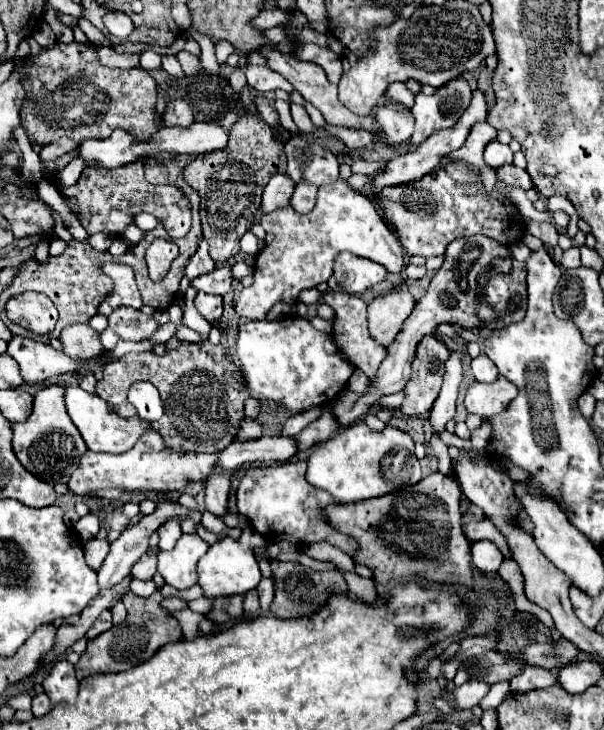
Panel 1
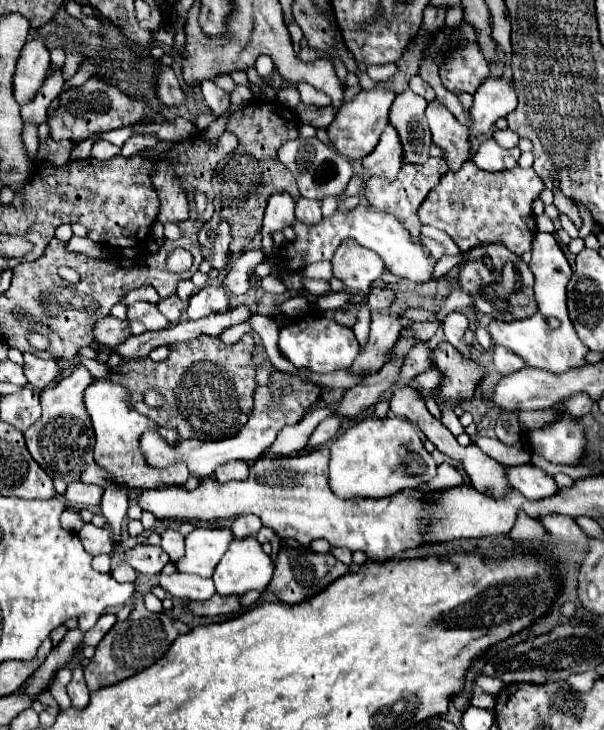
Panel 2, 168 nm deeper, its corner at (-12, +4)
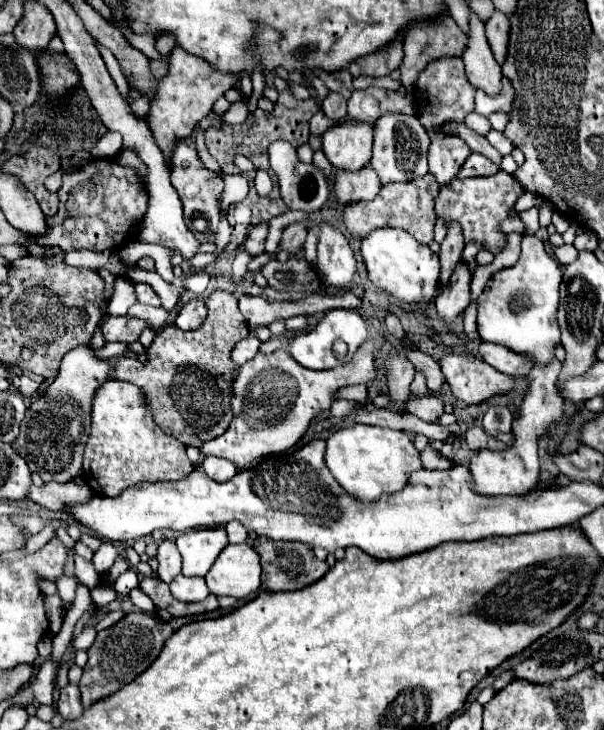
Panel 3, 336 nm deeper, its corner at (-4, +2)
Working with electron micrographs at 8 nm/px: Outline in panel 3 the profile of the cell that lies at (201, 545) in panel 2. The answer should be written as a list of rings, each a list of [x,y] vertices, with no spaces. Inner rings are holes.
[[[211,527],[181,533],[175,543],[183,557],[183,575],[203,577],[229,541],[225,527]]]

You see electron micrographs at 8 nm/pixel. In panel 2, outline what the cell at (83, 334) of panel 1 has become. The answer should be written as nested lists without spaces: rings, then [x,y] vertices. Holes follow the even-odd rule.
[[[103,317],[93,325],[93,339],[95,343],[103,347],[113,347],[125,341],[131,335],[129,331],[129,321],[119,321],[115,317]]]

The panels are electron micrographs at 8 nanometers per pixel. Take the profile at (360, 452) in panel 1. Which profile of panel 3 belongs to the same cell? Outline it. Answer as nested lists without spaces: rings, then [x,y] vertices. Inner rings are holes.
[[[361,423],[341,427],[327,439],[325,463],[341,487],[363,501],[373,501],[383,493],[401,491],[405,487],[405,479],[423,467],[419,451],[413,447],[407,433]]]

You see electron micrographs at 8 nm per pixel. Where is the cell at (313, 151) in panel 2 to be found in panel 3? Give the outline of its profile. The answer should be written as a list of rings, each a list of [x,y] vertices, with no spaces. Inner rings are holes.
[[[275,141],[269,147],[269,161],[271,161],[271,169],[277,173],[279,177],[279,185],[281,185],[281,197],[285,201],[285,205],[289,209],[295,211],[305,211],[305,213],[313,213],[319,211],[323,207],[323,203],[329,197],[329,187],[325,181],[325,175],[315,167],[315,165],[305,165],[299,161],[297,151],[287,143],[287,141]]]

